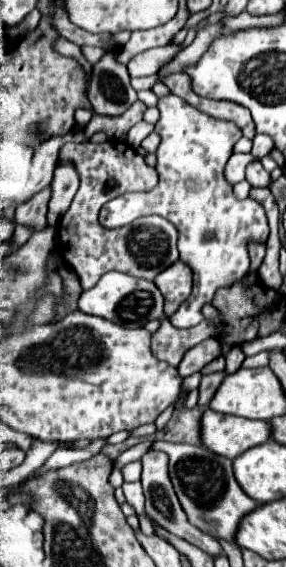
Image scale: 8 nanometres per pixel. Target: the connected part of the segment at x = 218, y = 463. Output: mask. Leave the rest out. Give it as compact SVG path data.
M154 441L152 449L160 449L168 453L170 457L170 479L176 489L176 495L180 499L180 505L188 517L194 517L194 527L204 531L206 535L212 535L218 541L228 541L236 545L236 533L240 527L240 521L256 509L256 501L250 499L242 487L238 485L232 461L208 451L202 445L190 445L190 443L168 443L168 441Z

